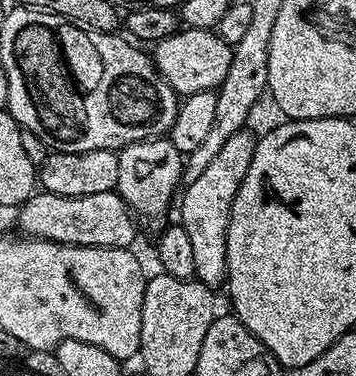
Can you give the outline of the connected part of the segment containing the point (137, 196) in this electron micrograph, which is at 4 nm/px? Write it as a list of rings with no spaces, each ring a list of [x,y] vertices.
[[[167,136],[152,137],[148,141],[136,141],[126,146],[119,150],[119,154],[115,192],[120,194],[120,198],[137,218],[162,216],[167,211],[172,196],[174,201],[182,185],[185,158],[178,151],[178,147],[174,147],[174,143]]]

